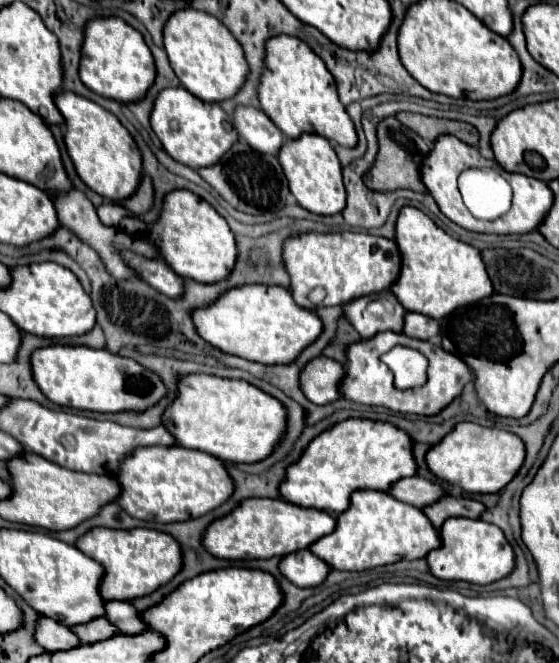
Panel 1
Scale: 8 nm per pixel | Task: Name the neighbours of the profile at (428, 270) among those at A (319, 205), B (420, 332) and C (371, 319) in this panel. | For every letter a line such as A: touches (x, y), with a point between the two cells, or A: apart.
A: apart
B: touches (424, 315)
C: touches (397, 300)

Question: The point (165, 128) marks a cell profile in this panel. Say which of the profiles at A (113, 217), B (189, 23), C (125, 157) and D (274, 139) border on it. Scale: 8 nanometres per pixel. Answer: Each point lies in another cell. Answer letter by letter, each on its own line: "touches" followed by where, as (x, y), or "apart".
A: apart
B: touches (196, 95)
C: apart
D: touches (234, 127)

